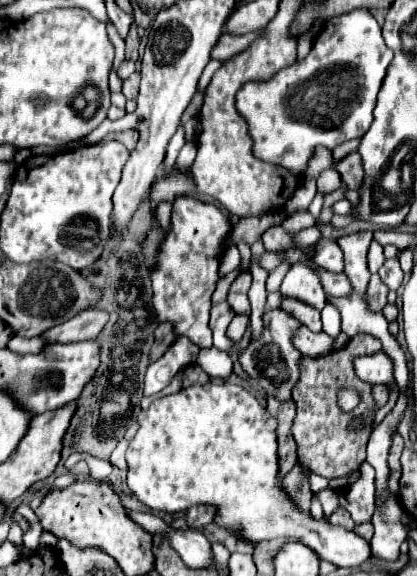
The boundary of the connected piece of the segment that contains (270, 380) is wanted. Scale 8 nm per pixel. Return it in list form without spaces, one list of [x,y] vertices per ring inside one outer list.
[[[283,309],[267,311],[263,319],[265,319],[265,331],[263,331],[263,335],[257,341],[253,341],[239,355],[239,361],[243,365],[243,371],[253,381],[257,381],[261,385],[261,389],[269,397],[275,397],[279,401],[285,401],[285,399],[291,399],[291,391],[295,387],[295,381],[299,381],[299,375],[301,375],[301,359],[305,357],[293,345],[293,335],[301,327],[301,323],[293,315],[287,315],[287,311],[283,311]]]

